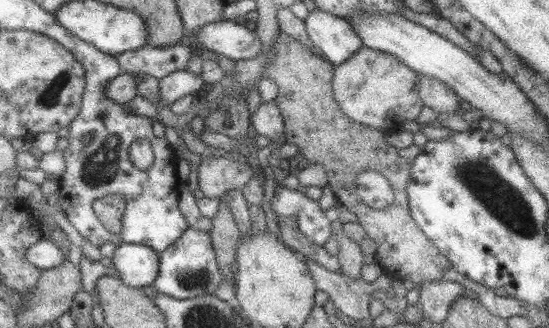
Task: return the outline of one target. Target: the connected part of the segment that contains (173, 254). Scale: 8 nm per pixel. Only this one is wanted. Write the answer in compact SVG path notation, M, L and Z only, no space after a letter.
M187 227L173 244L158 253L158 273L152 282L156 292L176 299L214 294L223 276L217 266L214 252L210 248L208 231Z

